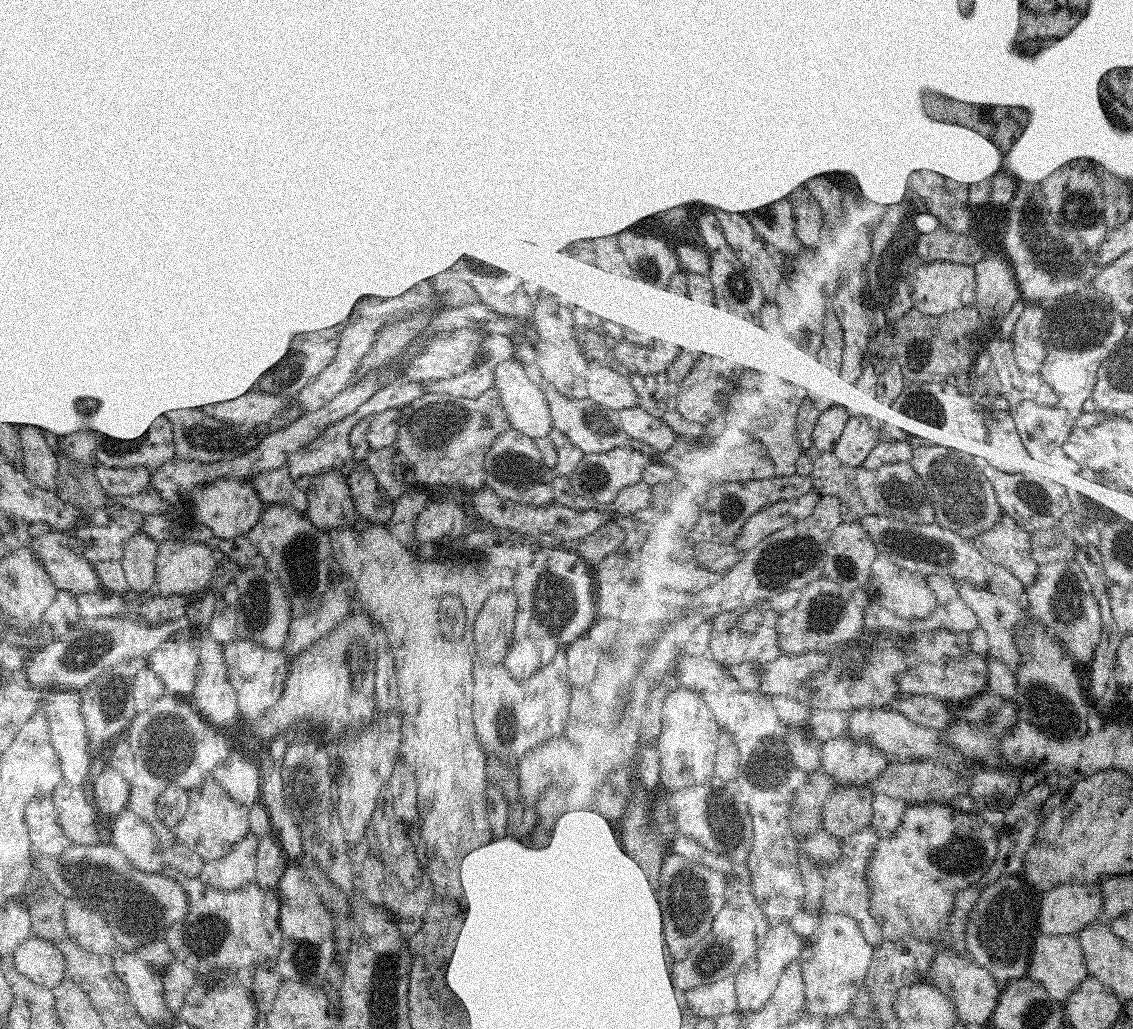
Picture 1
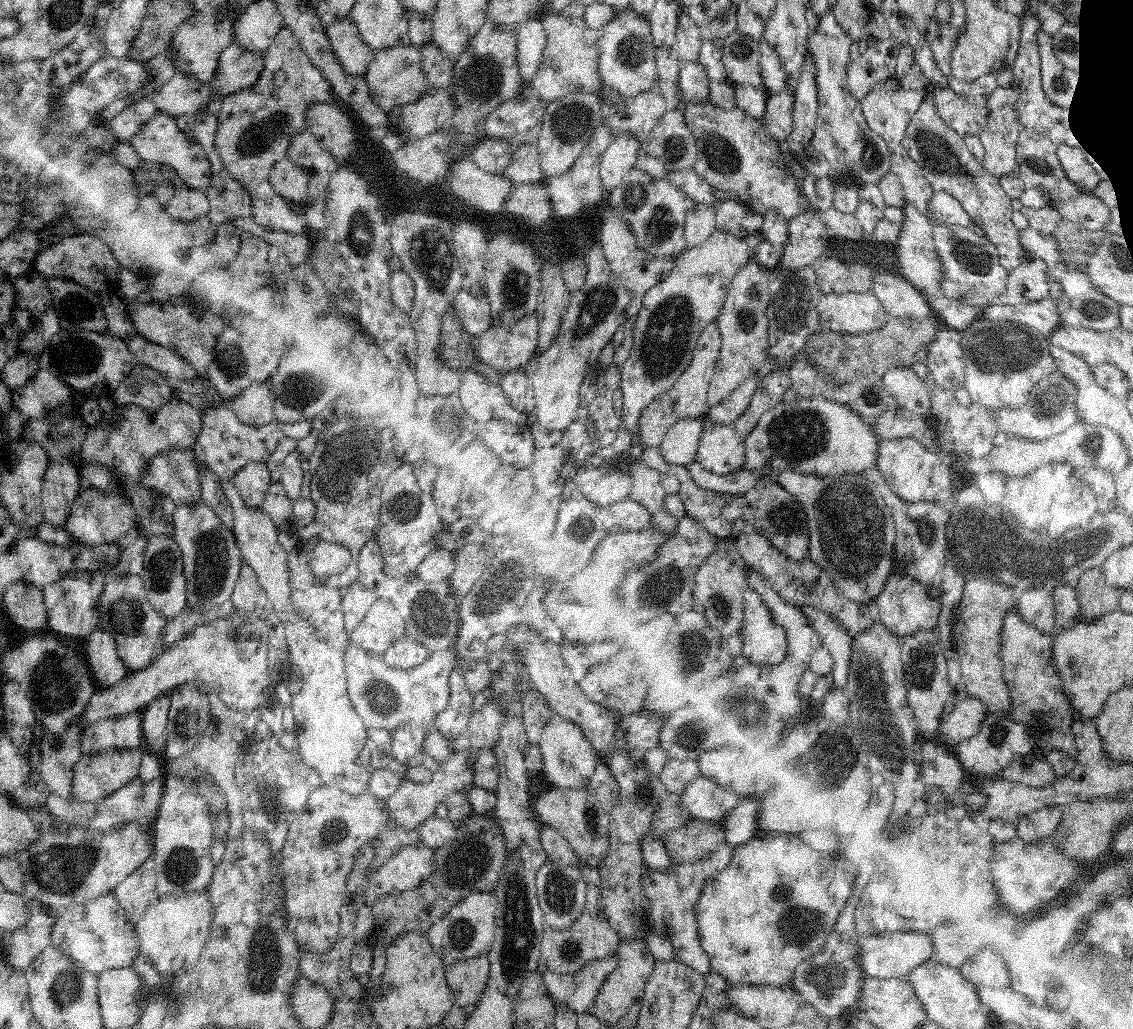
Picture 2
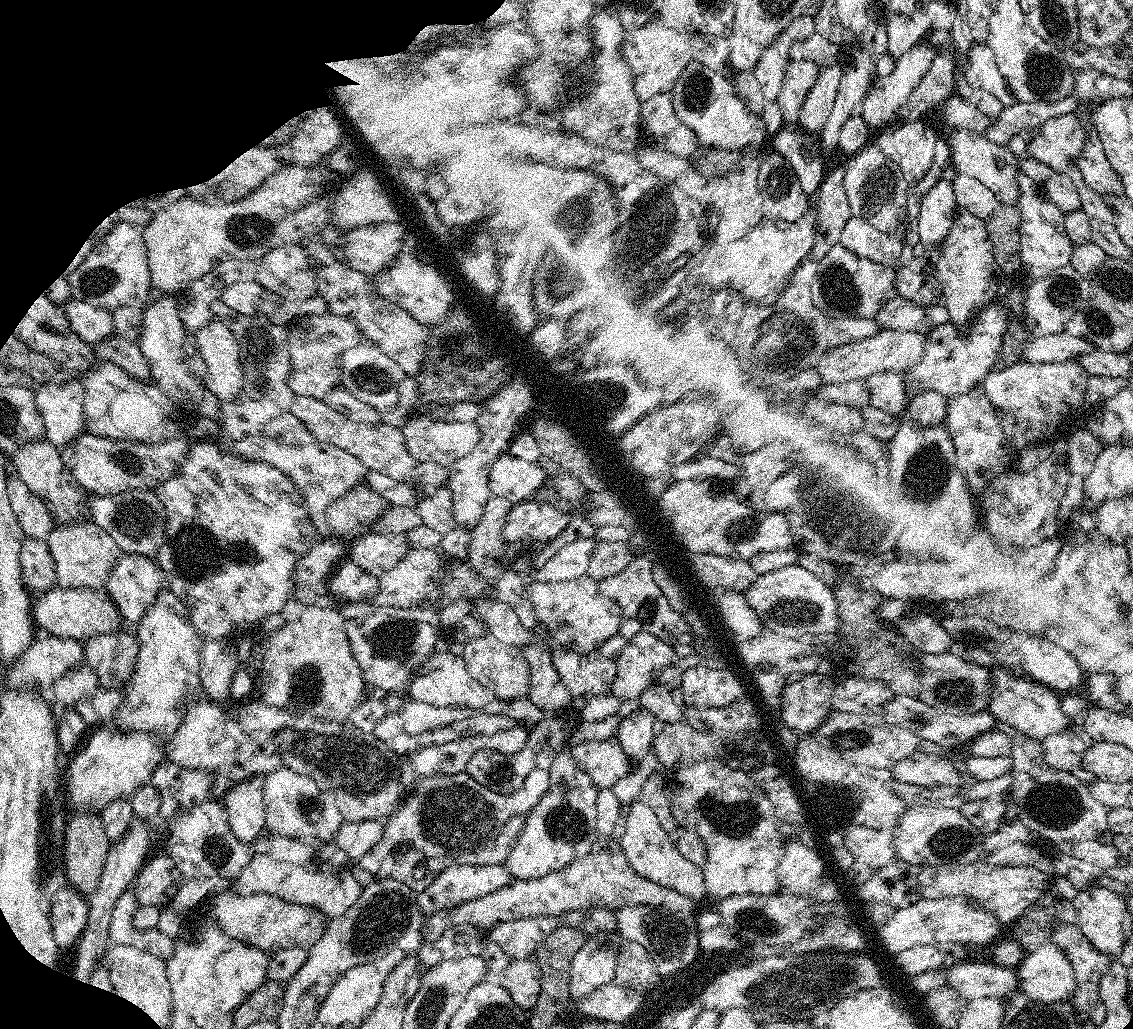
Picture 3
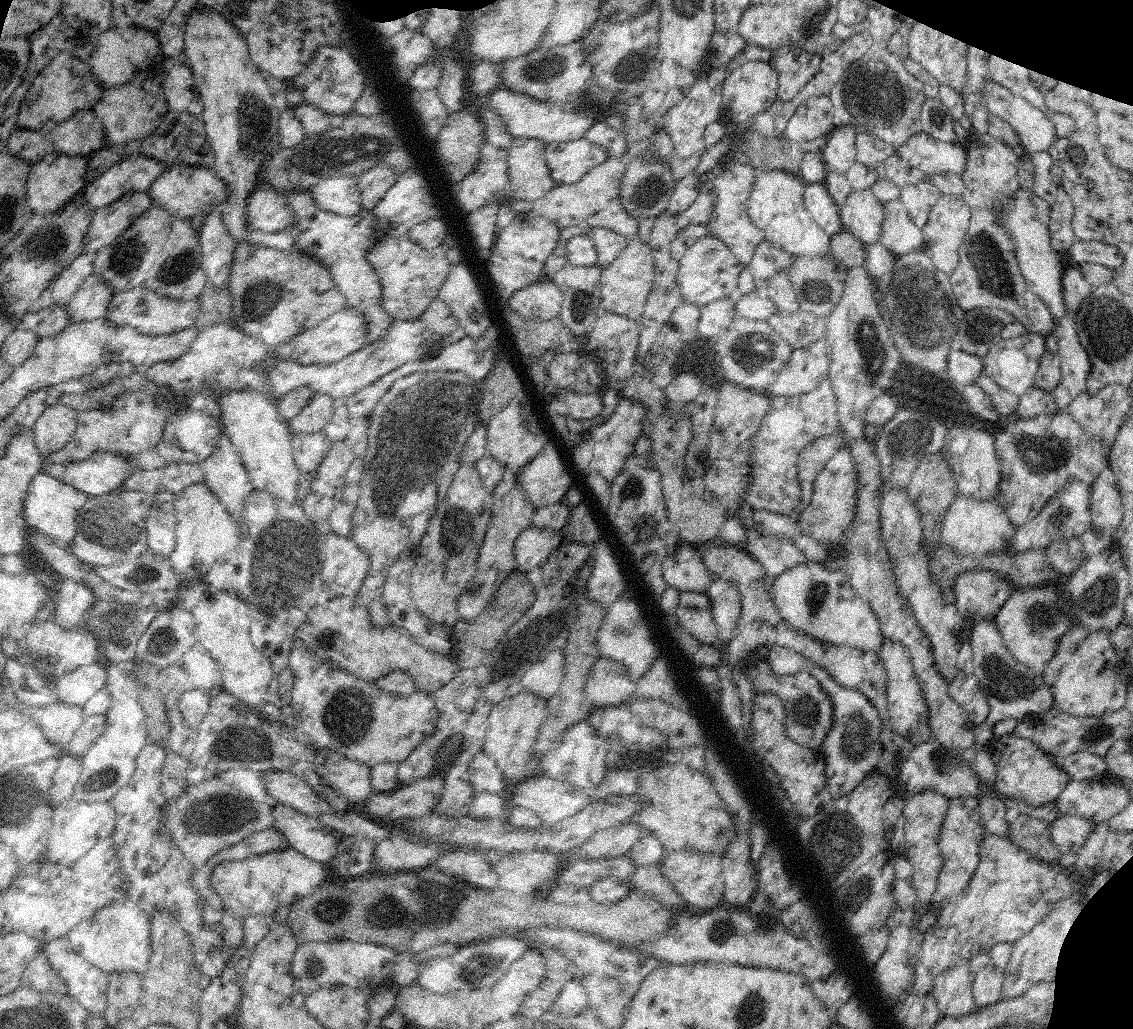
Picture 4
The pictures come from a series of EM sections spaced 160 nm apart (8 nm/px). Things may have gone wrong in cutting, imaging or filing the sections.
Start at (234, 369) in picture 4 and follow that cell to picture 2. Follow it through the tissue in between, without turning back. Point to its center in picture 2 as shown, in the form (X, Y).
(225, 443)

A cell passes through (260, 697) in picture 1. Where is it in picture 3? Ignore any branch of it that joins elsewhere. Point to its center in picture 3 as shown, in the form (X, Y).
(877, 189)

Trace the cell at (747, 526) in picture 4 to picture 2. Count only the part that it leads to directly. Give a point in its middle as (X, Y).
(770, 391)

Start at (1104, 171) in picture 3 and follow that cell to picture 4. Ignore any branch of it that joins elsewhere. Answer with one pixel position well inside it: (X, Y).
(1, 329)

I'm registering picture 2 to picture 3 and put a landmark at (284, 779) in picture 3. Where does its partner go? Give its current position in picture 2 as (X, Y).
(911, 724)

